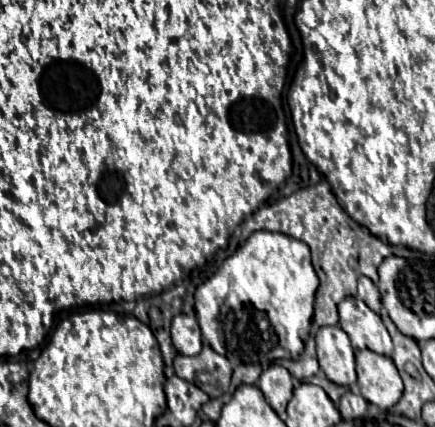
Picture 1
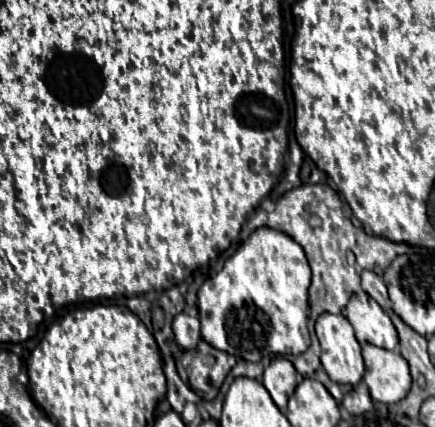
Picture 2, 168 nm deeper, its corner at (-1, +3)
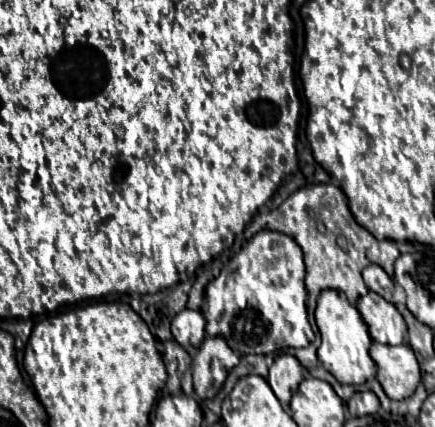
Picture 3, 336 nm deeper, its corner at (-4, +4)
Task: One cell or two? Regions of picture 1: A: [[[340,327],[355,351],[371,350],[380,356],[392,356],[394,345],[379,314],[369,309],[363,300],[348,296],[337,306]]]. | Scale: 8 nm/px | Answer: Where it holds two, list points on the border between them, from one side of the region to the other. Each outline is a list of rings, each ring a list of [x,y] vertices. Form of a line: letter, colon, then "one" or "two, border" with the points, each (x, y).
A: one

